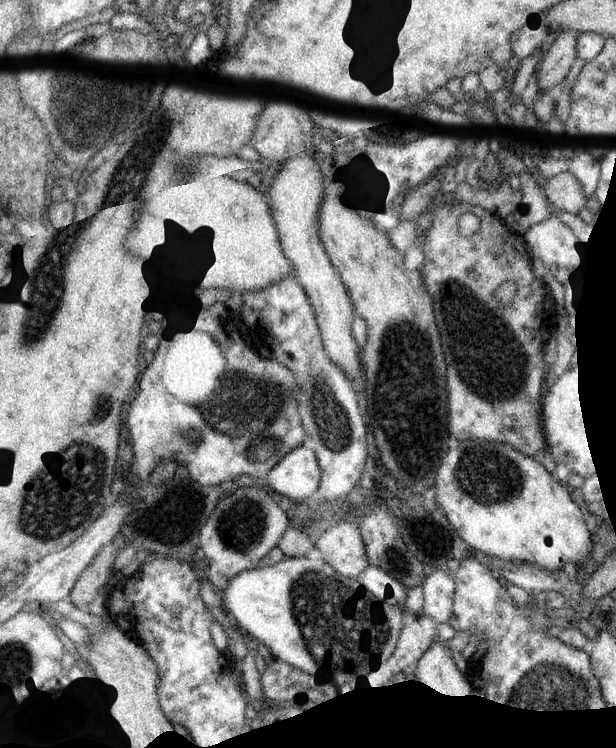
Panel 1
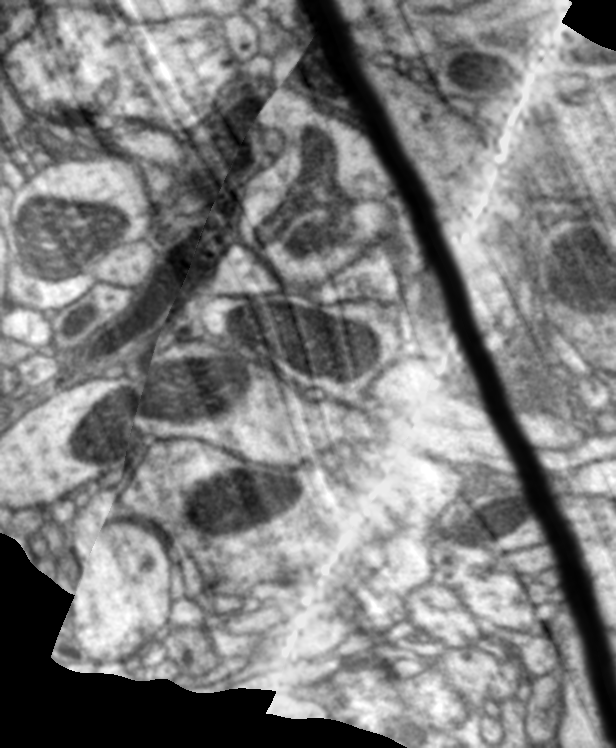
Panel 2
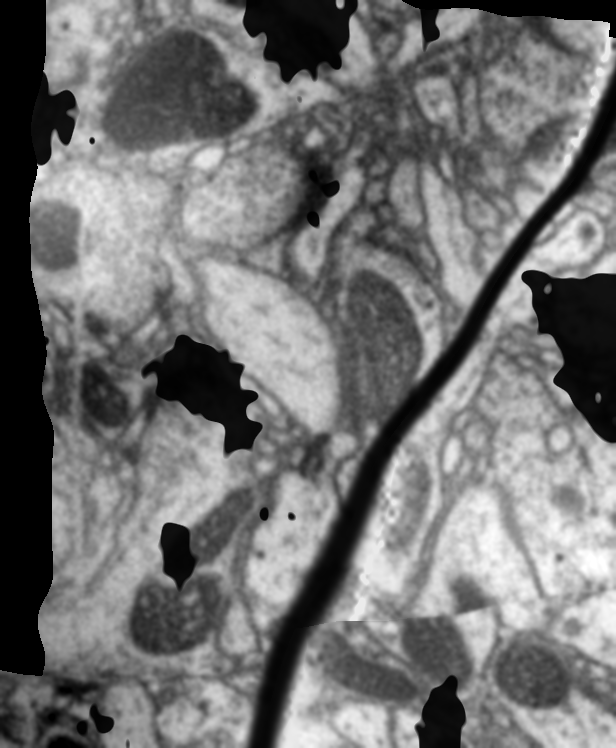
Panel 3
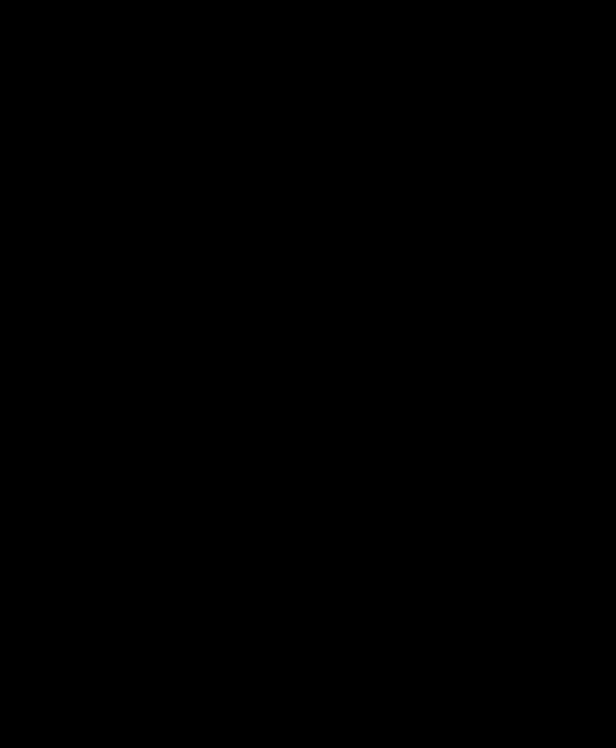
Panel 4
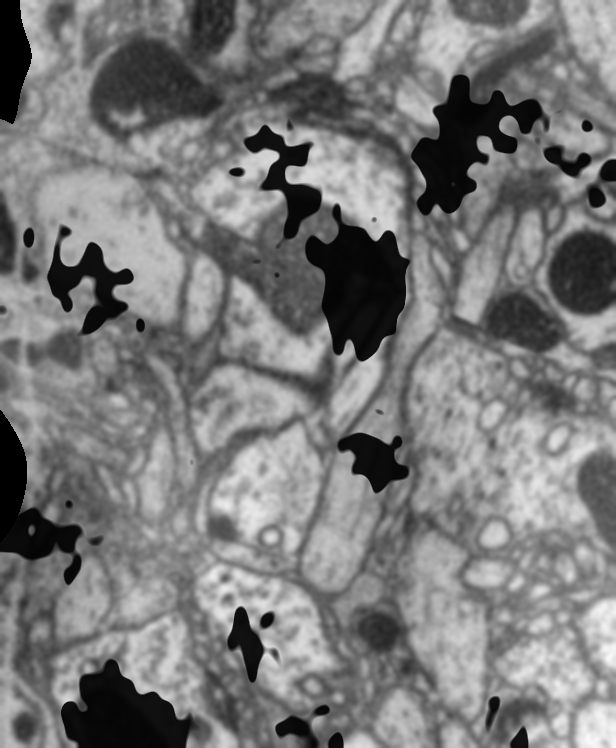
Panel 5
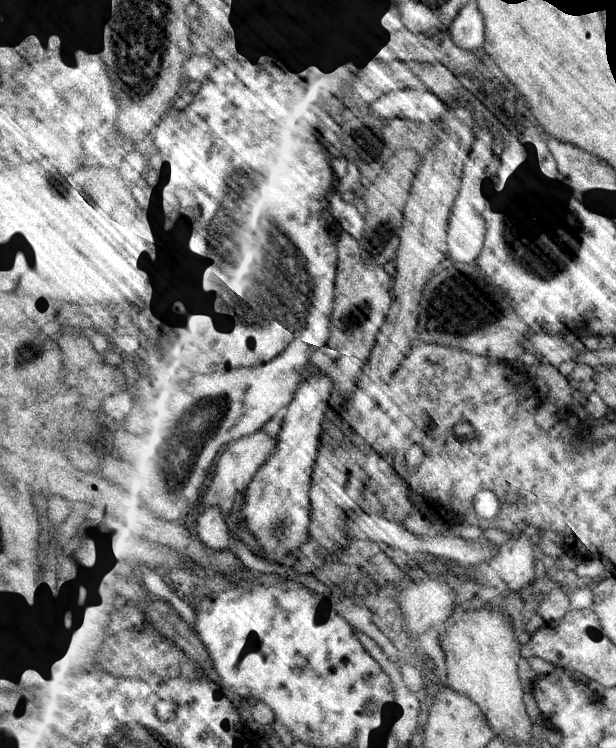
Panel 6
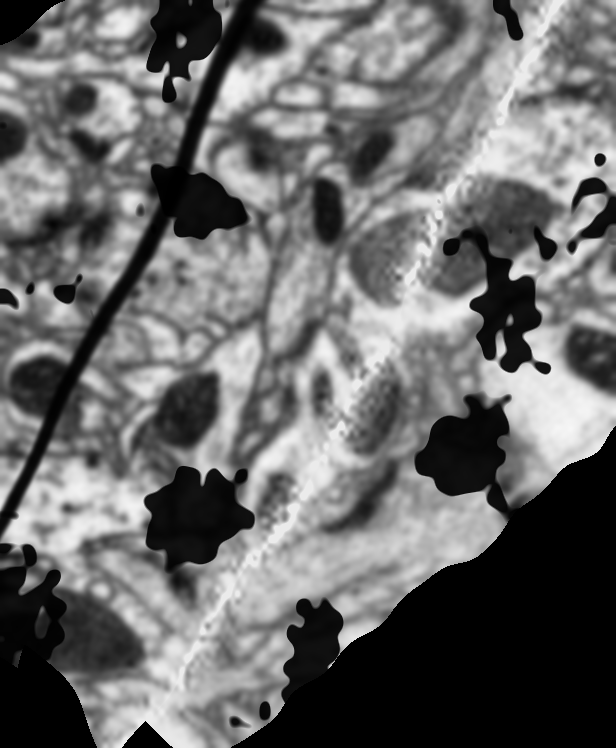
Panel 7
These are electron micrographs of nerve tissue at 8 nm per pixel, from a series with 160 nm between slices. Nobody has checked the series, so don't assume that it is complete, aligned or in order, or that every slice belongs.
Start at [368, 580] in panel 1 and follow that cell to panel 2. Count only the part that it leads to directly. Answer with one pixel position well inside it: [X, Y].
[28, 291]

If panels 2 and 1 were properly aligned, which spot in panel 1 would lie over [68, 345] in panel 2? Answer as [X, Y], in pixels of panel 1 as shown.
[437, 572]

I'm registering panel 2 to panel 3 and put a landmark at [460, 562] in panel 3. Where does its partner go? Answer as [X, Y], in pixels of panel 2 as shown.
[240, 375]

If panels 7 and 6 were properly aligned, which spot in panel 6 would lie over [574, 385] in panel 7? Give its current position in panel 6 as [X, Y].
[49, 222]

